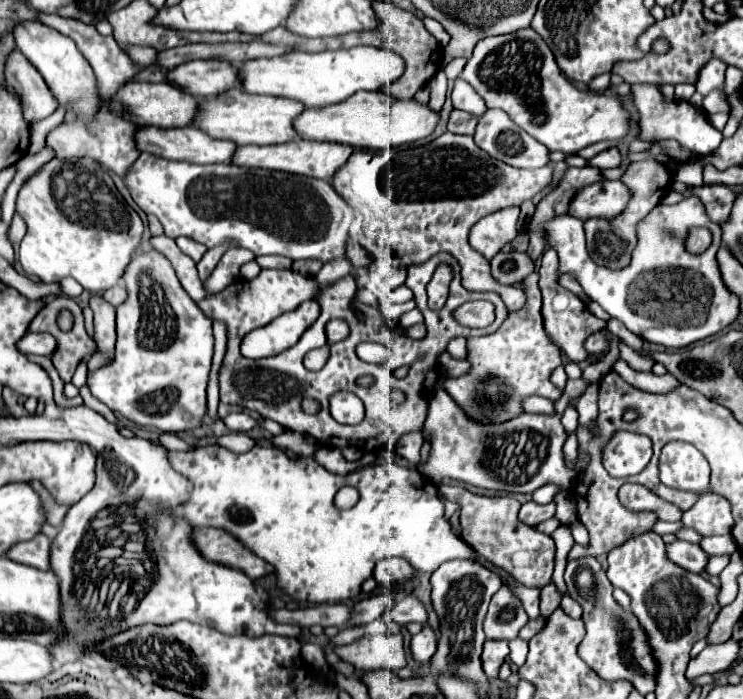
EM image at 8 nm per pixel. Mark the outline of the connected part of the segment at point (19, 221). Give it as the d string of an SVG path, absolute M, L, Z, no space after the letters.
M15 212L15 218L13 218L13 224L11 224L11 242L21 242L23 236L27 232L27 224L23 220L21 214Z

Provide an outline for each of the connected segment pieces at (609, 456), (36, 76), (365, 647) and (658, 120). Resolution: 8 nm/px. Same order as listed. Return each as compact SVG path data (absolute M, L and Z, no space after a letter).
M617 432L603 446L603 466L613 478L639 474L651 460L651 440L633 432Z
M19 50L9 56L5 76L7 86L21 102L23 118L27 124L35 124L57 110L57 100L53 100L53 94L49 92L43 76Z
M401 632L395 636L391 634L363 636L353 644L337 646L335 652L341 656L341 660L363 670L389 668L397 672L407 666L407 654L403 648Z
M635 84L633 86L633 96L635 96L635 106L639 108L641 140L673 138L673 140L677 140L681 145L698 156L713 152L722 142L722 132L715 130L709 124L707 114L703 110L693 108L687 102L677 102L677 100L671 102L671 104L665 104L657 86L653 86L653 84Z

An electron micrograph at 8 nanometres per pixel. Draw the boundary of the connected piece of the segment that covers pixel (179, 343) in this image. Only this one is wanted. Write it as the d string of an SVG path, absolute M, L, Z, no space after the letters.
M147 252L133 258L123 280L129 296L121 306L117 306L115 362L107 368L99 368L87 374L87 386L91 394L113 412L143 428L155 428L159 432L175 434L201 426L201 418L207 412L205 390L215 344L211 320L201 314L201 308L183 290L171 262L159 252Z

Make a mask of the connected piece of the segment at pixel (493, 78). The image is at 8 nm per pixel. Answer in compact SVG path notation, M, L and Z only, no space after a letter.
M531 28L483 38L475 46L459 78L477 90L487 108L505 110L517 126L549 150L577 154L589 144L621 138L631 130L631 114L623 108L619 94L613 90L577 90L561 76L549 46L545 46L543 38Z

